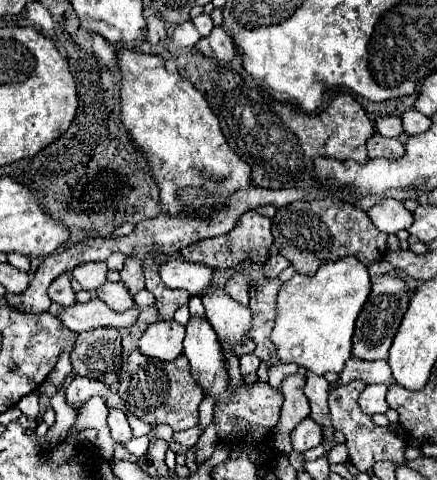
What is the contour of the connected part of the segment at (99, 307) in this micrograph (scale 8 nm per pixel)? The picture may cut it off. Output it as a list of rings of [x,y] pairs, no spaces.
[[[99,298],[87,304],[77,302],[75,306],[63,308],[59,312],[59,320],[63,322],[63,326],[75,334],[89,332],[93,328],[103,328],[103,326],[109,326],[109,328],[133,326],[137,318],[139,318],[139,308],[131,308],[127,312],[115,312]]]

